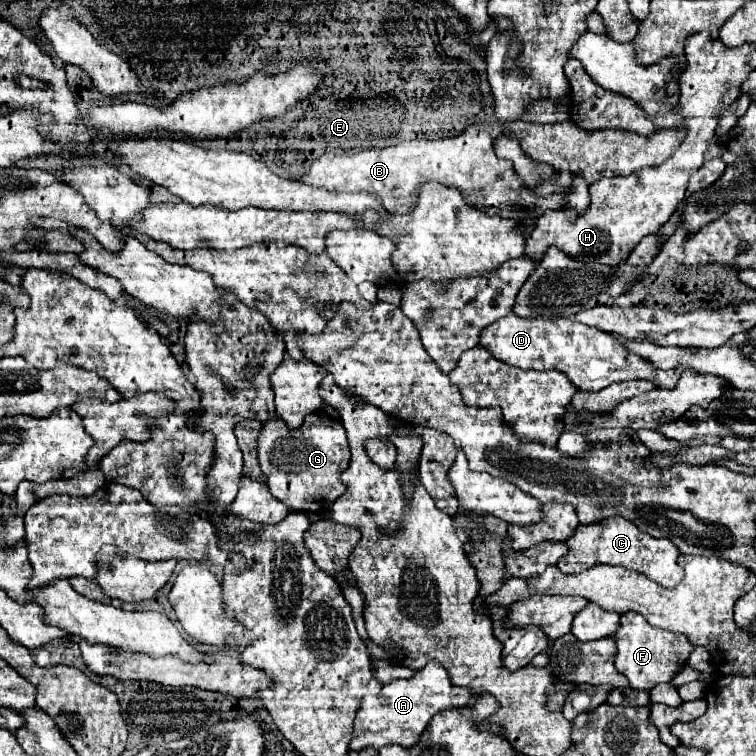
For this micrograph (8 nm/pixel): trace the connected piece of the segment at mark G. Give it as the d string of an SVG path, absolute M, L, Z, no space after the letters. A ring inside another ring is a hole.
M317 411L305 417L305 423L299 429L289 429L281 417L275 417L275 421L263 425L257 447L269 491L291 511L321 515L327 513L331 503L345 493L341 473L350 463L351 450L341 421L331 419L327 413Z

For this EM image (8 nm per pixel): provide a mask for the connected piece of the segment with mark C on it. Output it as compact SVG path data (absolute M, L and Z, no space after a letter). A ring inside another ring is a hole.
M611 517L603 519L599 523L599 547L597 547L597 563L599 565L623 565L627 569L633 569L637 573L647 575L661 587L673 587L679 585L683 579L683 569L677 565L679 549L669 539L655 539L647 533L639 531L631 521L625 521L623 517Z

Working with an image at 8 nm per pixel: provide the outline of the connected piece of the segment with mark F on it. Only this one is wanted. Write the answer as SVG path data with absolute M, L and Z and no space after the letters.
M633 611L621 615L621 625L613 637L619 649L615 657L615 667L629 679L629 687L633 689L649 691L657 683L671 683L671 679L683 671L689 653L693 651L693 645L689 645L689 639L685 635L651 627L645 617Z

